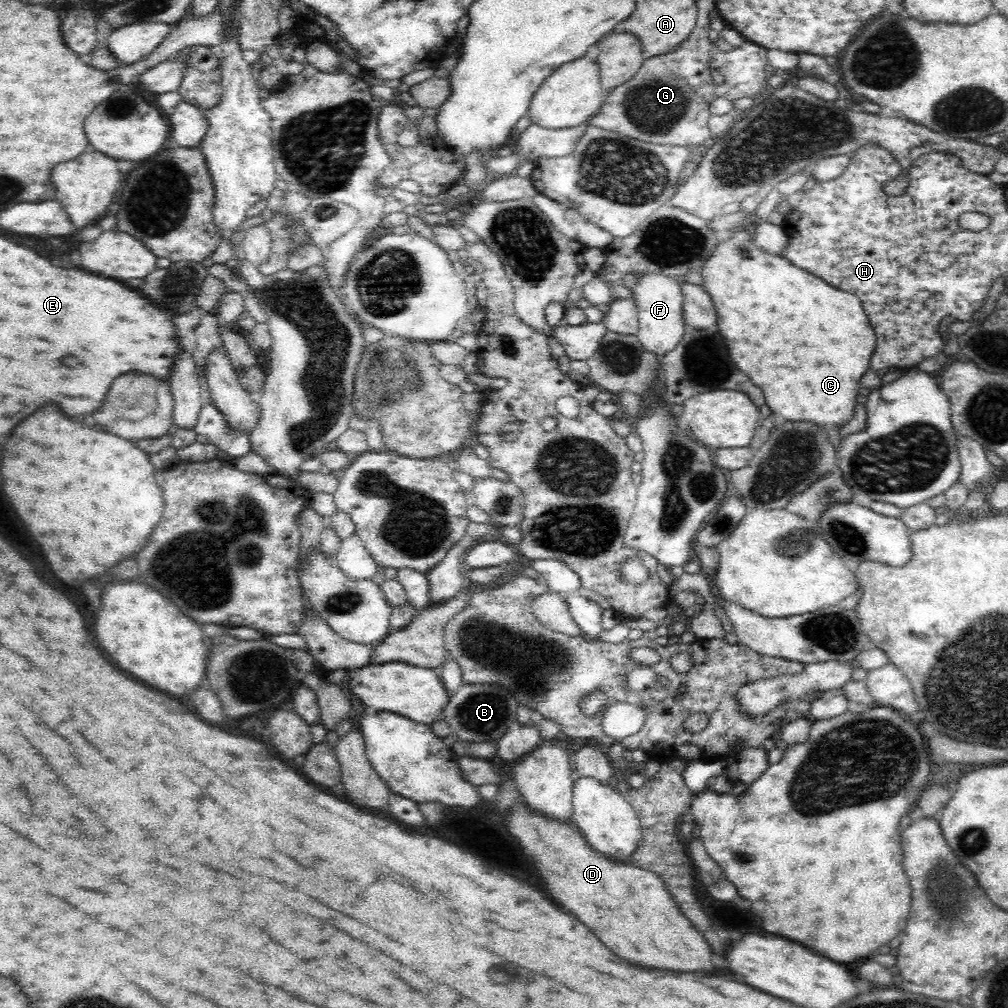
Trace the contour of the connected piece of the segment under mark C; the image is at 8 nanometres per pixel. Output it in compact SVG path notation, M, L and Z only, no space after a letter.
M747 227L738 229L723 235L721 242L716 246L716 250L712 252L712 256L702 264L700 270L703 277L704 289L710 294L710 298L714 303L717 312L717 326L720 326L720 332L726 338L728 350L730 350L730 358L732 362L750 376L750 380L760 386L764 390L766 396L766 404L770 406L772 414L784 418L786 422L814 422L818 426L822 426L824 430L830 430L832 426L844 426L854 418L854 408L856 408L856 396L858 396L858 388L860 388L860 378L866 374L868 366L870 366L870 358L877 346L876 333L872 328L868 315L863 309L862 301L852 293L844 292L838 288L830 286L820 277L814 276L811 272L794 266L787 258L781 254L770 254L764 252L754 244L753 234Z

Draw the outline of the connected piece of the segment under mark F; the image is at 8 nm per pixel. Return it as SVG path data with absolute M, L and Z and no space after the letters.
M642 274L639 283L632 289L632 300L638 307L639 327L635 334L642 346L659 358L669 354L684 338L682 280L665 274Z

